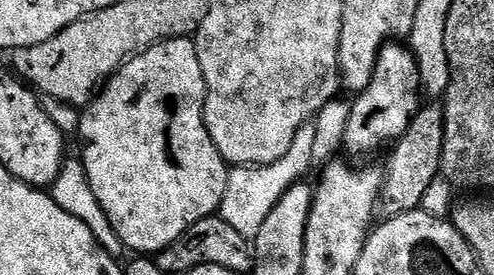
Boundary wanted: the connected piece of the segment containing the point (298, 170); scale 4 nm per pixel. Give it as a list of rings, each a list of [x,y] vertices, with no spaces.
[[[313,123],[304,125],[295,135],[291,147],[287,147],[287,155],[283,155],[283,159],[277,159],[275,163],[230,168],[227,191],[223,191],[219,216],[227,223],[231,223],[231,227],[235,227],[239,235],[256,239],[259,235],[259,227],[263,227],[267,215],[271,215],[271,211],[275,209],[275,203],[279,203],[279,199],[283,199],[285,192],[292,185],[298,184],[304,178],[301,176],[312,167],[313,152],[317,149],[315,126],[316,124]]]

